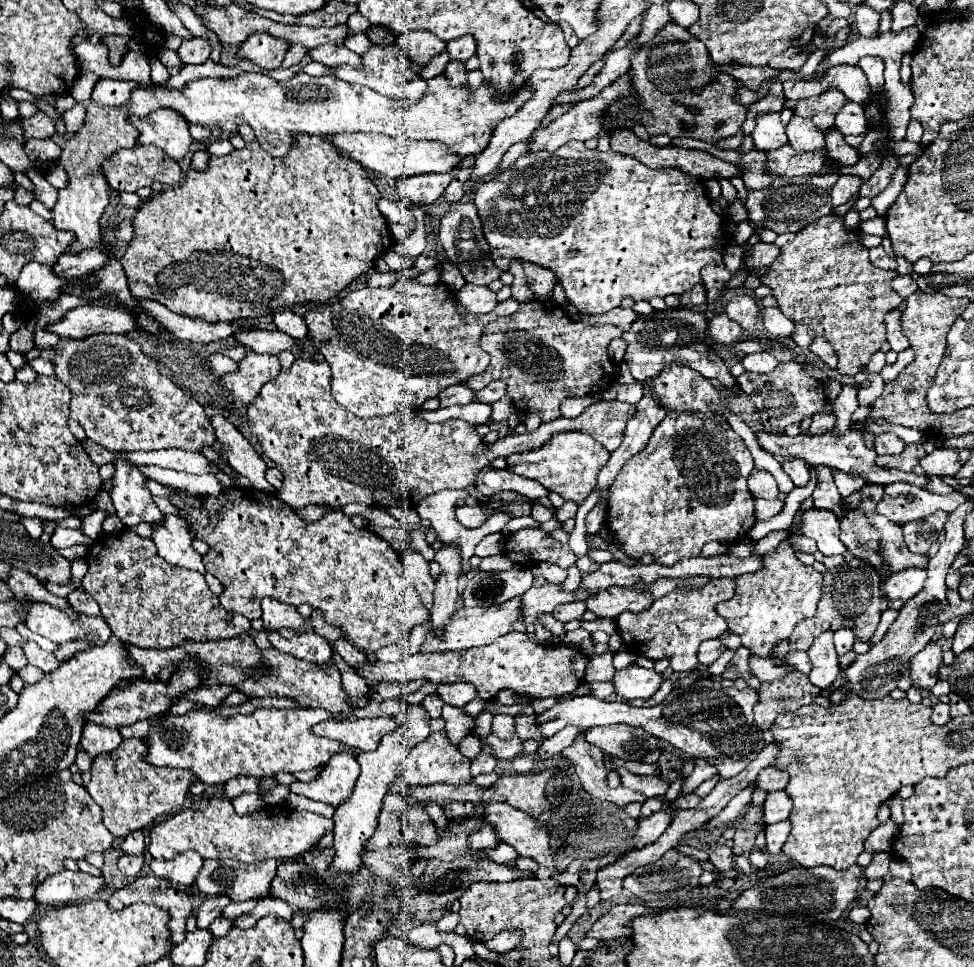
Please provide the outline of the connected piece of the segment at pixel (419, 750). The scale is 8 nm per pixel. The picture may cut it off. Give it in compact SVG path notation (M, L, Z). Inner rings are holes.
M430 733L428 741L422 741L414 747L414 751L406 757L406 761L400 765L402 777L410 785L434 785L434 783L446 783L446 785L466 785L472 781L470 777L470 761L458 751L456 745L452 745L446 739L446 733Z

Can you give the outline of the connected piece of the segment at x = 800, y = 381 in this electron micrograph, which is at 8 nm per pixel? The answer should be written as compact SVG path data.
M794 361L778 363L772 373L744 373L738 379L740 389L752 399L760 413L760 421L766 427L772 427L772 423L800 423L804 419L810 419L814 413L818 413L826 405L824 385L822 381L814 379L806 371L800 369Z

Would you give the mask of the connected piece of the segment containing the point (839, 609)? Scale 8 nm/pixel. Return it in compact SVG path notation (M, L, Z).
M846 559L836 569L828 569L824 573L824 587L822 587L822 597L818 601L816 615L812 619L800 621L788 639L774 645L772 657L784 659L792 651L804 651L824 631L852 629L856 639L868 643L872 639L878 623L880 623L882 609L884 609L884 603L880 599L880 577L878 577L878 573L870 565L866 565L866 561Z

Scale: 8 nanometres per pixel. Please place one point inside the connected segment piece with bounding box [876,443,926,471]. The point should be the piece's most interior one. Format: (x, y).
(908, 459)

